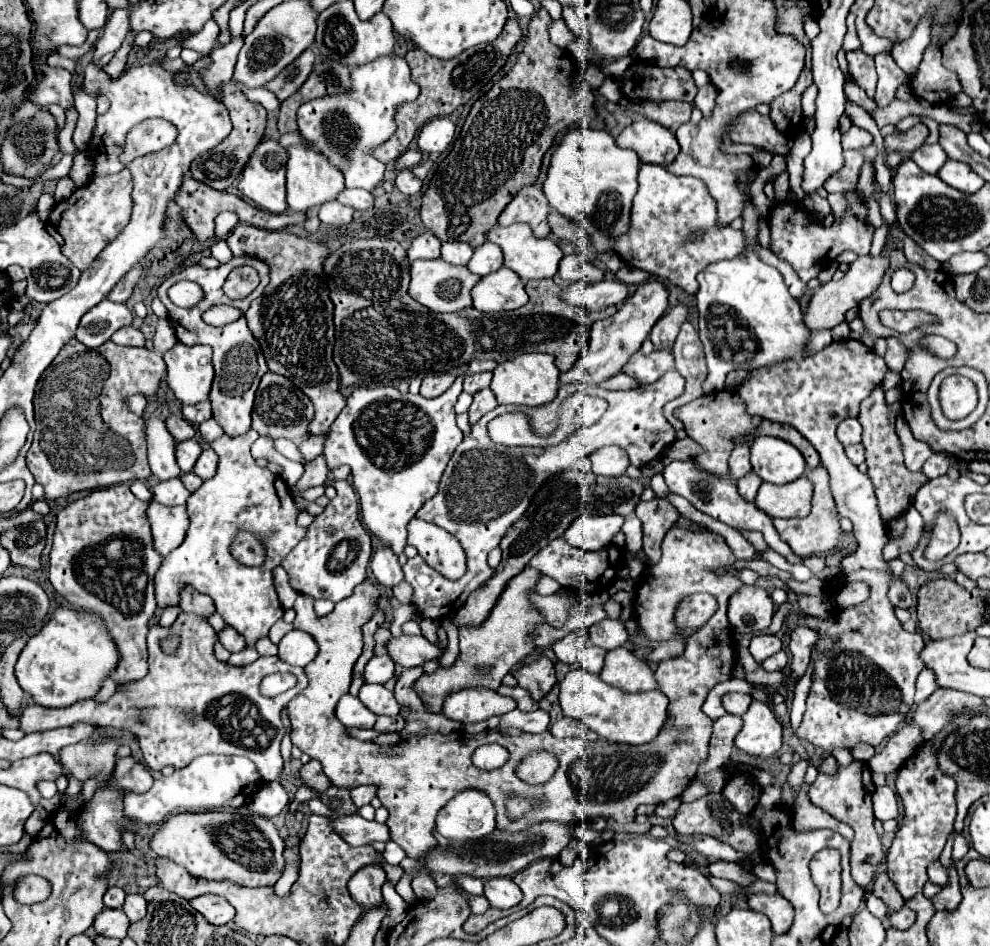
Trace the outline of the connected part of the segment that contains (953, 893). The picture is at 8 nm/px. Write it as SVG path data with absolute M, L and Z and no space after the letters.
M950 868L948 884L936 896L932 896L932 902L936 910L952 910L960 904L960 886L956 868Z

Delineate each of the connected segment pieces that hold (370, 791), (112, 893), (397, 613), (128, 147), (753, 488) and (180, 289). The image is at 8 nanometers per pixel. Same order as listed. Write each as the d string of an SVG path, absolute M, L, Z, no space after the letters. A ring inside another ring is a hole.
M361 785L352 789L351 799L358 809L362 806L369 804L374 793L377 793L377 787L374 785Z
M110 886L108 892L104 894L104 906L106 906L106 908L122 908L124 898L126 898L126 894L124 894L122 888Z
M398 604L398 608L394 610L392 626L390 626L390 632L392 632L392 636L400 636L403 634L402 624L412 618L412 612L414 612L412 604Z
M162 118L144 120L128 133L121 161L126 165L139 156L168 148L174 144L176 136L178 132L174 124L170 124L168 120Z
M752 472L750 476L744 476L742 480L738 480L738 482L736 482L736 488L738 488L738 492L740 492L740 496L742 496L744 500L754 502L760 484L762 484L762 480L758 480L758 476L754 476L754 472Z
M188 280L176 282L176 284L168 290L168 294L170 294L170 300L172 300L176 306L182 306L182 308L194 308L204 296L202 288L200 288L196 282L188 282Z

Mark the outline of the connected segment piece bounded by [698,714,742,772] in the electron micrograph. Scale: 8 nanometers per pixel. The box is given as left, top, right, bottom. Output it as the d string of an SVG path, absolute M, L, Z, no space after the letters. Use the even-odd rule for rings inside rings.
M724 714L714 722L714 730L712 730L712 738L710 738L710 756L708 756L706 764L700 766L698 772L716 770L726 764L726 760L730 758L730 752L734 748L734 736L740 732L740 728L742 728L740 716Z

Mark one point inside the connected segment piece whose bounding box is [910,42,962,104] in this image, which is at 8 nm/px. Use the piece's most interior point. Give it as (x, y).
(933, 82)

